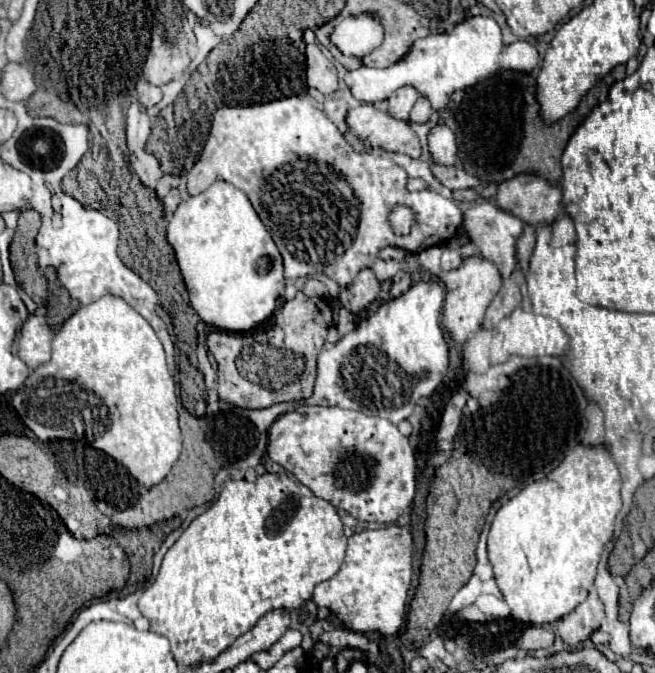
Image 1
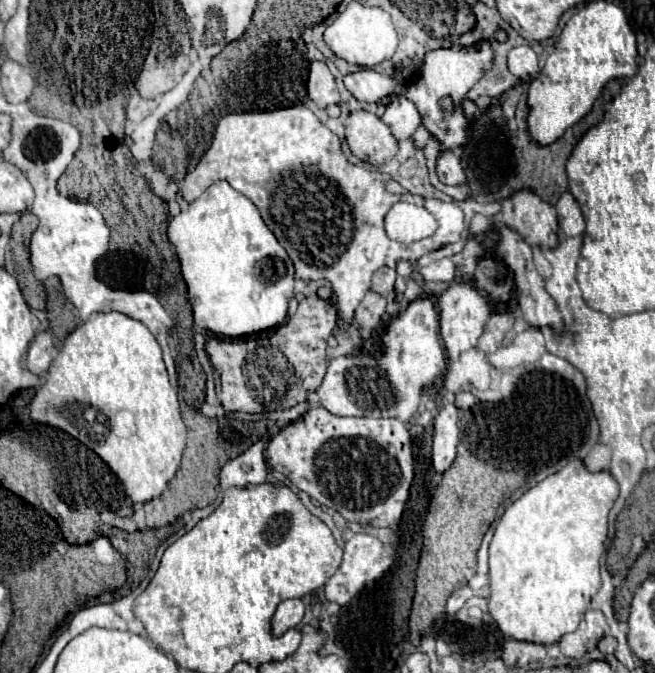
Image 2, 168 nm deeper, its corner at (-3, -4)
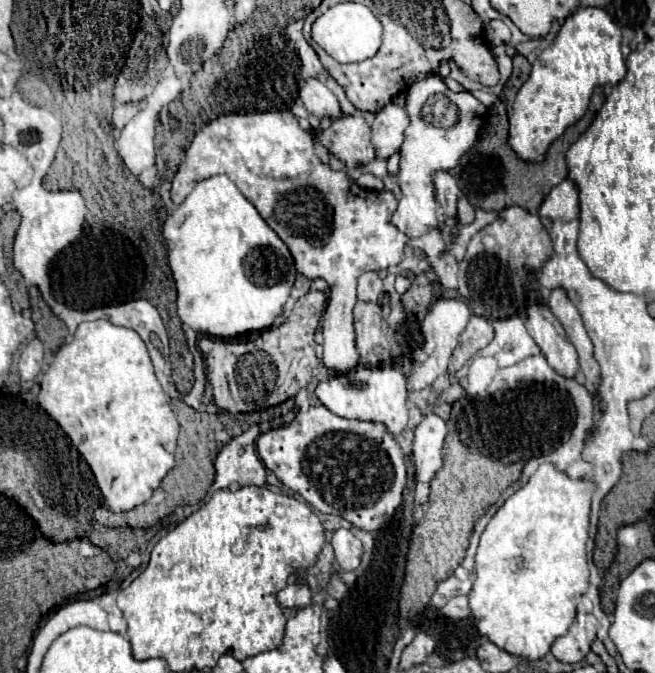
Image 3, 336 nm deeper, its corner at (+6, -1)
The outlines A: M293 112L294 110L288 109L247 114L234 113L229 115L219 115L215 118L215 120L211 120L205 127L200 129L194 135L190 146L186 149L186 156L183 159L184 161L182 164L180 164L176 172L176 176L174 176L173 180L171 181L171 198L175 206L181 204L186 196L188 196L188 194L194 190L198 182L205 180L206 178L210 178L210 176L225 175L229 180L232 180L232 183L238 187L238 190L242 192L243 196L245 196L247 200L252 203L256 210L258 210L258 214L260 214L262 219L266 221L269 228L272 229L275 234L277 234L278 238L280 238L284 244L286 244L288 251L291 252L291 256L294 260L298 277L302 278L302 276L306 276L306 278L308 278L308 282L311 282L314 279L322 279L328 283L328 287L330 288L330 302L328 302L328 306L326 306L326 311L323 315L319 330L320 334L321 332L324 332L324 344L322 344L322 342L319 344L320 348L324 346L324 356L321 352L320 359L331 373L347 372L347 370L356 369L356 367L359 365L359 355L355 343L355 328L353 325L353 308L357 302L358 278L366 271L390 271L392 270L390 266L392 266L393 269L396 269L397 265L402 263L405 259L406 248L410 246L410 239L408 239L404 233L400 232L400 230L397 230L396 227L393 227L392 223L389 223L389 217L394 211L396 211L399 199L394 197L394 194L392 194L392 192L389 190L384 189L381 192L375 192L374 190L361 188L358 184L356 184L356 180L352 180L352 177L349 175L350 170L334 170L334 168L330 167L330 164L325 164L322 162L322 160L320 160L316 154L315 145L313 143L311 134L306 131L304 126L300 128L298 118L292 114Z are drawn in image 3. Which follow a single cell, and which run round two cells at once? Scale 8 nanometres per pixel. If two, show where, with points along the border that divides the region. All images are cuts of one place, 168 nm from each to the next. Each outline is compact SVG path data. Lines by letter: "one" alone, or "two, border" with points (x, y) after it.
A: one

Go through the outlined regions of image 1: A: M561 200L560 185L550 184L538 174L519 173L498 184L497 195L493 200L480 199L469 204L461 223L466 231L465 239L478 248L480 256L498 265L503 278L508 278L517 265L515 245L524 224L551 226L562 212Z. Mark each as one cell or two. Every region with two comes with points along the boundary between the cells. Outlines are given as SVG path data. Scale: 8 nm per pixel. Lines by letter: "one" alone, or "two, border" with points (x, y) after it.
A: two, border (492, 201), (501, 208), (515, 214), (525, 223)

